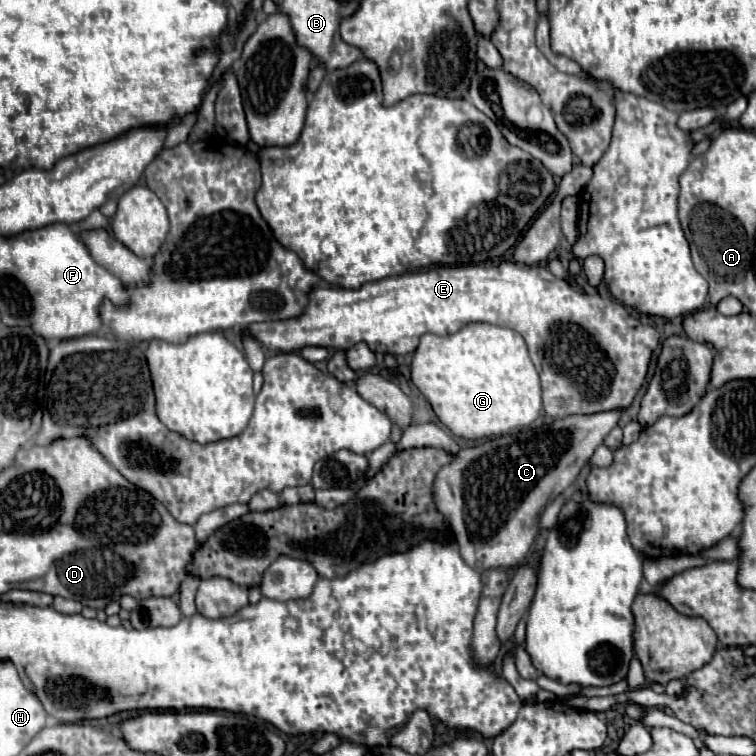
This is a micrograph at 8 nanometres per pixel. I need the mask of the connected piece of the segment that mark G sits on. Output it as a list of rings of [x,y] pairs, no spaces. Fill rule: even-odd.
[[[469,323],[461,331],[443,337],[433,333],[423,335],[411,361],[411,381],[431,403],[439,421],[447,425],[453,435],[471,441],[499,437],[511,429],[531,425],[541,411],[539,375],[529,359],[525,339],[513,329],[491,323]]]

